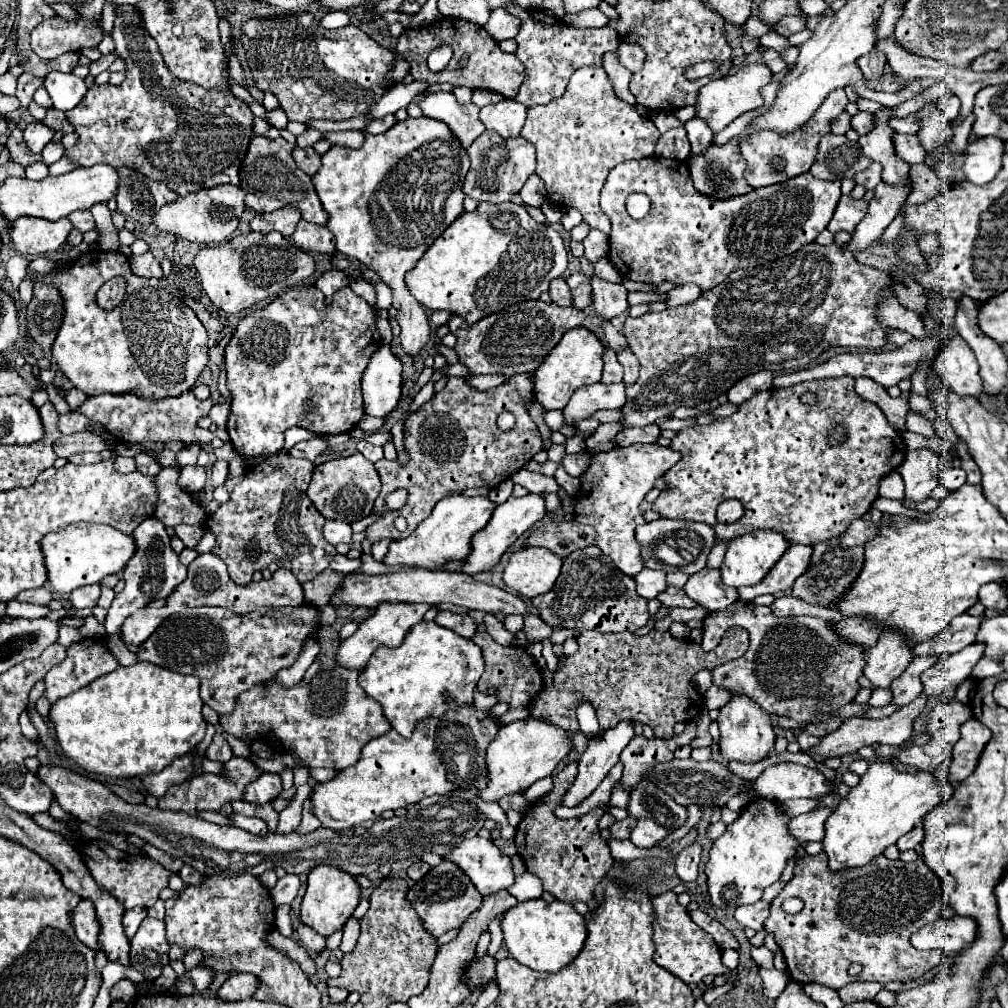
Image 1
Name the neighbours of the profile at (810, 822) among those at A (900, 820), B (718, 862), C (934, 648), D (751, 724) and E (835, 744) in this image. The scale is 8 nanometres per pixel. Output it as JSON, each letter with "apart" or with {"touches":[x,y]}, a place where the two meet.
{"A":{"touches":[823,825]},"B":{"touches":[790,835]},"C":"apart","D":"apart","E":"apart"}

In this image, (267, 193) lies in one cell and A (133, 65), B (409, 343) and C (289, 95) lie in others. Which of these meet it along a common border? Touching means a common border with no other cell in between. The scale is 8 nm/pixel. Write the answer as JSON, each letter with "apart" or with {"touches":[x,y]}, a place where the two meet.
{"A":{"touches":[243,160]},"B":{"touches":[320,200]},"C":"apart"}

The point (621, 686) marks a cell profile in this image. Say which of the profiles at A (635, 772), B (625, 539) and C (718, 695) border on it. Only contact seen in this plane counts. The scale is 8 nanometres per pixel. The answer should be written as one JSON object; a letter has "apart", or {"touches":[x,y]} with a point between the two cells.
{"A":{"touches":[663,738]},"B":"apart","C":{"touches":[703,700]}}

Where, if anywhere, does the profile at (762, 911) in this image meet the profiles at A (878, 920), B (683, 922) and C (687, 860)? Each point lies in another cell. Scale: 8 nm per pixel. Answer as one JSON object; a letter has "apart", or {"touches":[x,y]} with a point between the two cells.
{"A":{"touches":[768,916]},"B":"apart","C":"apart"}

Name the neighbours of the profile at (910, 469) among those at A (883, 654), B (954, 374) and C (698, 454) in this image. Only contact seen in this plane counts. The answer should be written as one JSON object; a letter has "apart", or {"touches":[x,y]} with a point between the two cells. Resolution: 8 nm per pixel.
{"A":"apart","B":"apart","C":{"touches":[902,460]}}

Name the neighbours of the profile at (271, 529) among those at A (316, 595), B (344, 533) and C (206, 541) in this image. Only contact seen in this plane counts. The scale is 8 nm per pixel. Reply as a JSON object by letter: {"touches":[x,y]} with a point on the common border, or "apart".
{"A":{"touches":[315,576]},"B":{"touches":[324,536]},"C":{"touches":[213,535]}}

